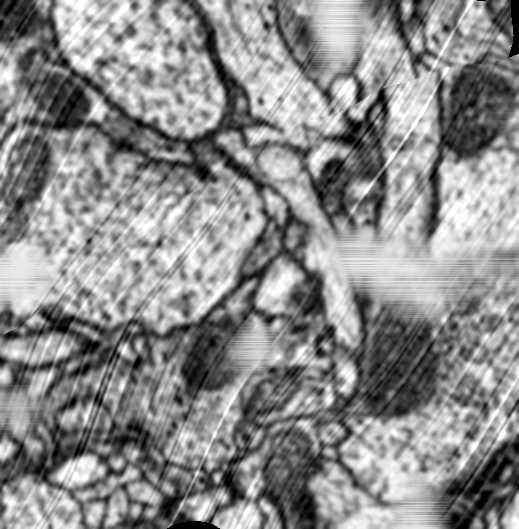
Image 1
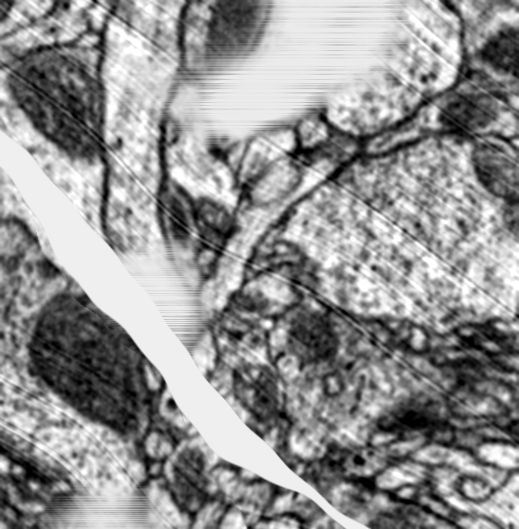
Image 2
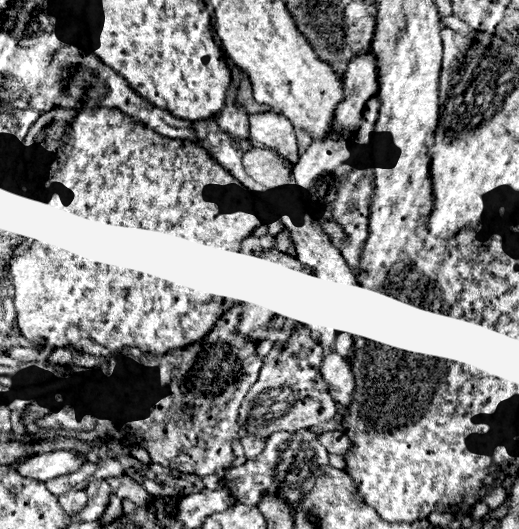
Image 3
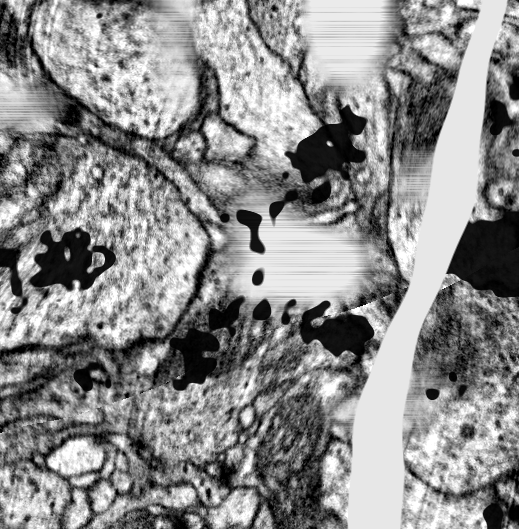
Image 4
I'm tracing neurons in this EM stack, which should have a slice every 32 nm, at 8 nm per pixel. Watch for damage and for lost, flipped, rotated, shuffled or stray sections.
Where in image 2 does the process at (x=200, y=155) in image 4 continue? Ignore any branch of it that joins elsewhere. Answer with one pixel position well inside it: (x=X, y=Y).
(x=313, y=133)

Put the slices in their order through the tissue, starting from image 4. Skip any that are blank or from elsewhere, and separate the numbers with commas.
4, 1, 3, 2

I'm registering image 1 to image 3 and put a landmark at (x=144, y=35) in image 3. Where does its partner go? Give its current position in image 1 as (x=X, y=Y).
(x=126, y=45)

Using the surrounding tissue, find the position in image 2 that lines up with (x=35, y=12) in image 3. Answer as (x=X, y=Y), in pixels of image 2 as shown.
(x=511, y=52)

